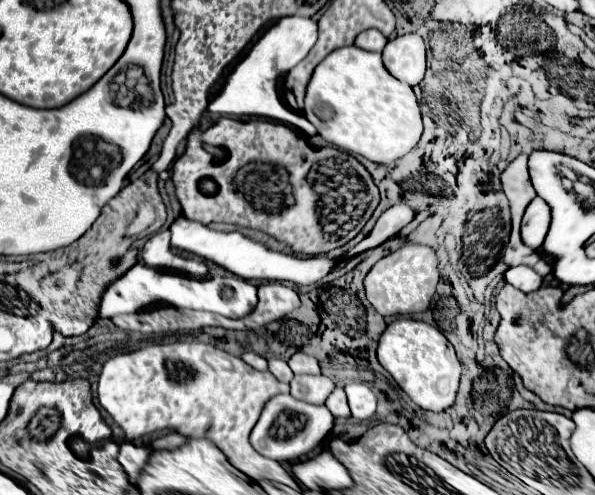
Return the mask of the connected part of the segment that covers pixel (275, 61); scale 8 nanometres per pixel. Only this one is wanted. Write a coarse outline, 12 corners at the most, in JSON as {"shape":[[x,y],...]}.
{"shape":[[282,17],[226,77],[208,111],[316,135],[278,95],[296,67],[296,17]]}

